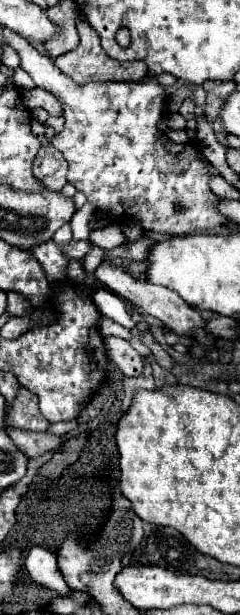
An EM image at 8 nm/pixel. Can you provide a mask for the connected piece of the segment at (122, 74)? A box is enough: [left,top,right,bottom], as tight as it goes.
[55,16,147,84]

